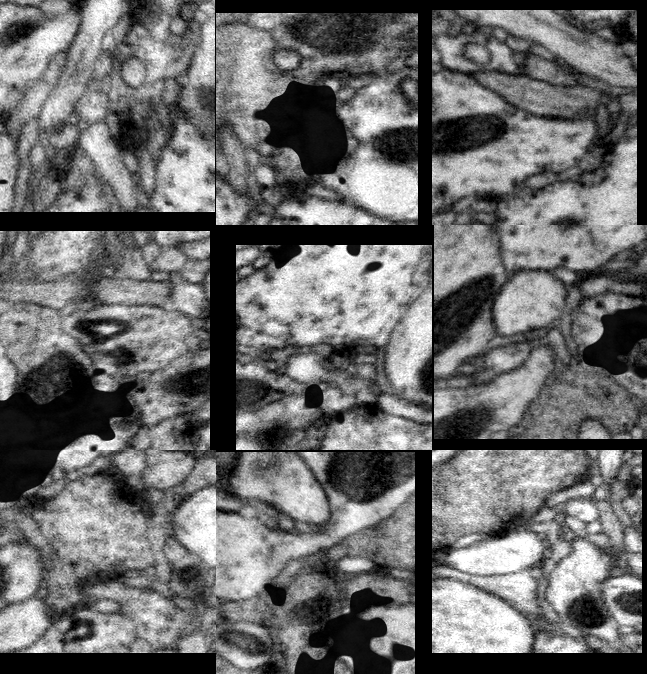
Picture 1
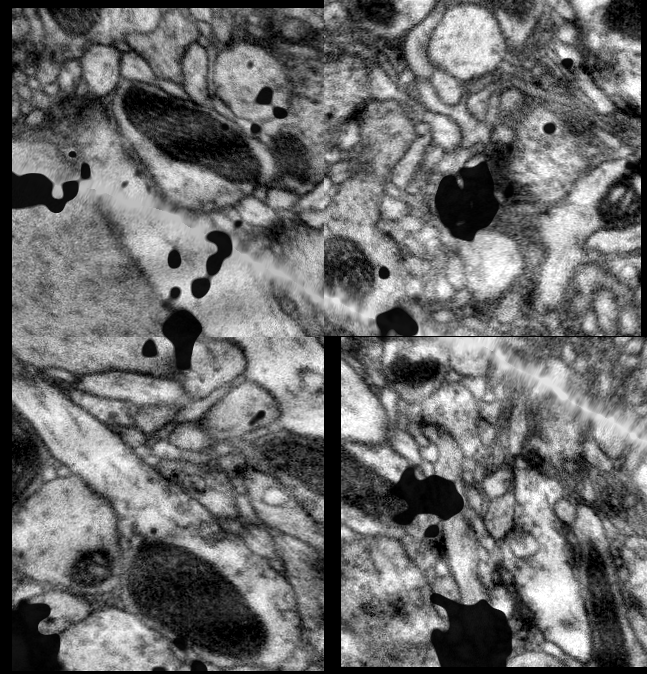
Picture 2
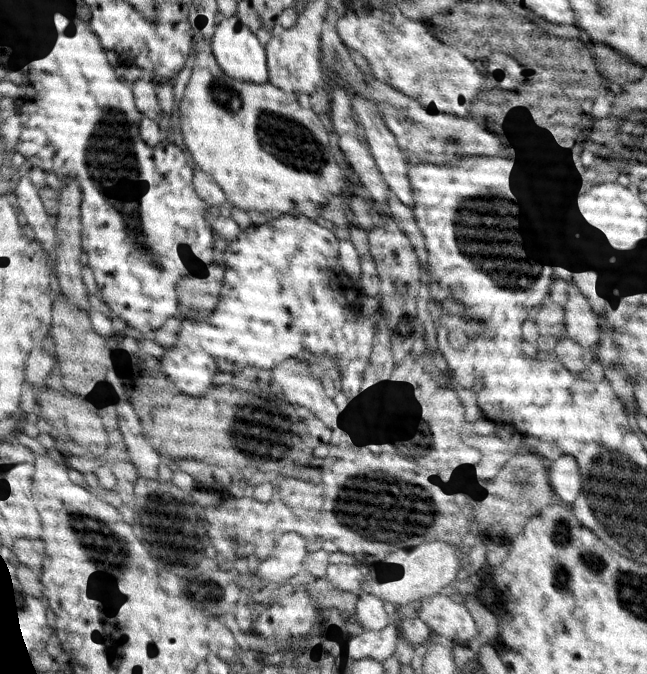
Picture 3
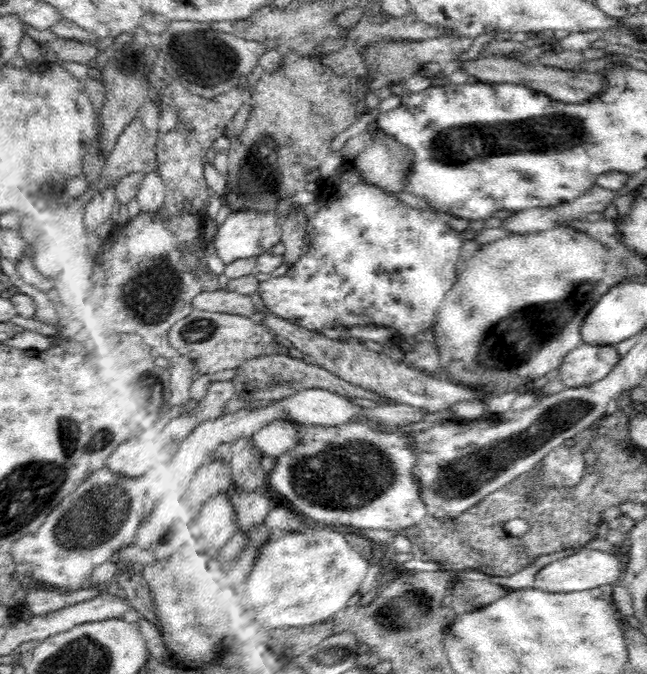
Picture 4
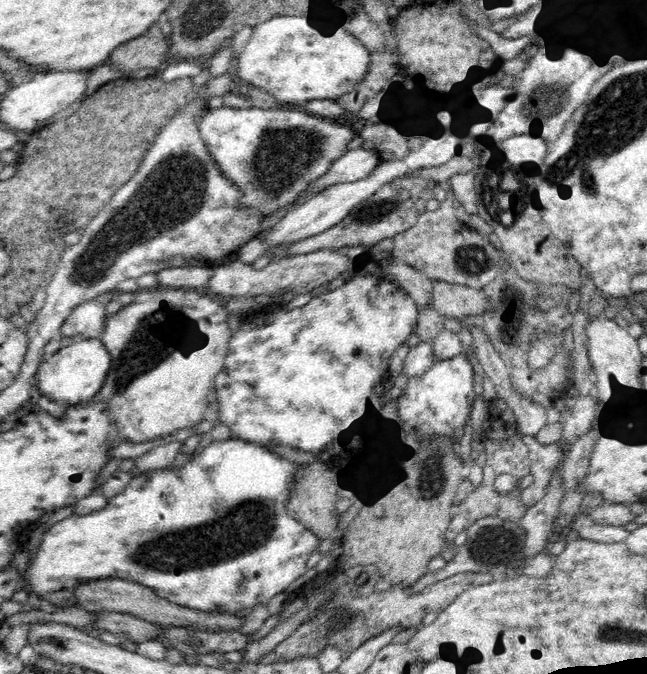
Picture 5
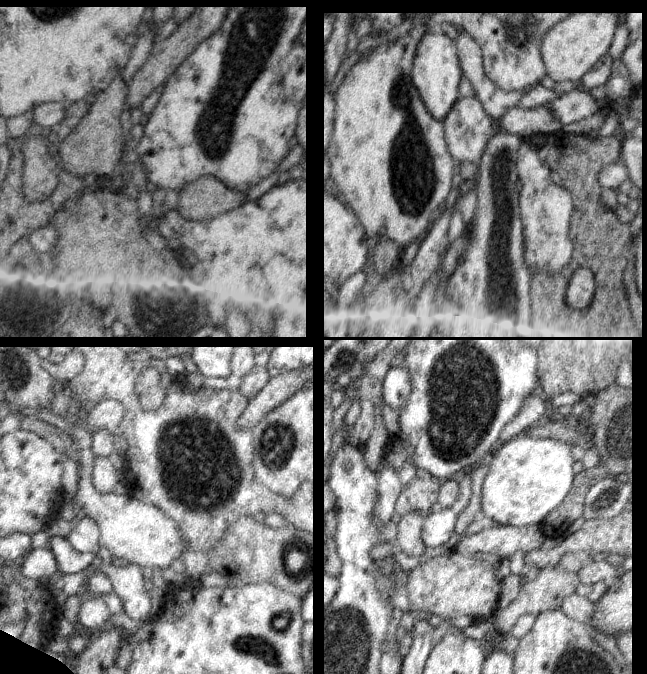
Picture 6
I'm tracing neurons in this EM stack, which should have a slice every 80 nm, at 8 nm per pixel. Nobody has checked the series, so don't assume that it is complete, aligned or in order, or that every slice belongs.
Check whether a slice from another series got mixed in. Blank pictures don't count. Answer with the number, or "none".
2

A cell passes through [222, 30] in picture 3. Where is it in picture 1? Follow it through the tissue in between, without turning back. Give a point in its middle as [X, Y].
[531, 300]

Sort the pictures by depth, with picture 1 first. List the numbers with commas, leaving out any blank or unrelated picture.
1, 5, 4, 6, 3

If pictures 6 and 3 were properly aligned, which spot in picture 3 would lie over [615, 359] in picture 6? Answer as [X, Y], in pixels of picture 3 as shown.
[583, 102]

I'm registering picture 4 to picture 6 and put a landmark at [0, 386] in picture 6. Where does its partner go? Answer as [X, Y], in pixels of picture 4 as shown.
[109, 51]

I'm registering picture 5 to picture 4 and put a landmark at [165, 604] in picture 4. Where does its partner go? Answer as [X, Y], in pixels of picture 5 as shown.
[458, 53]

